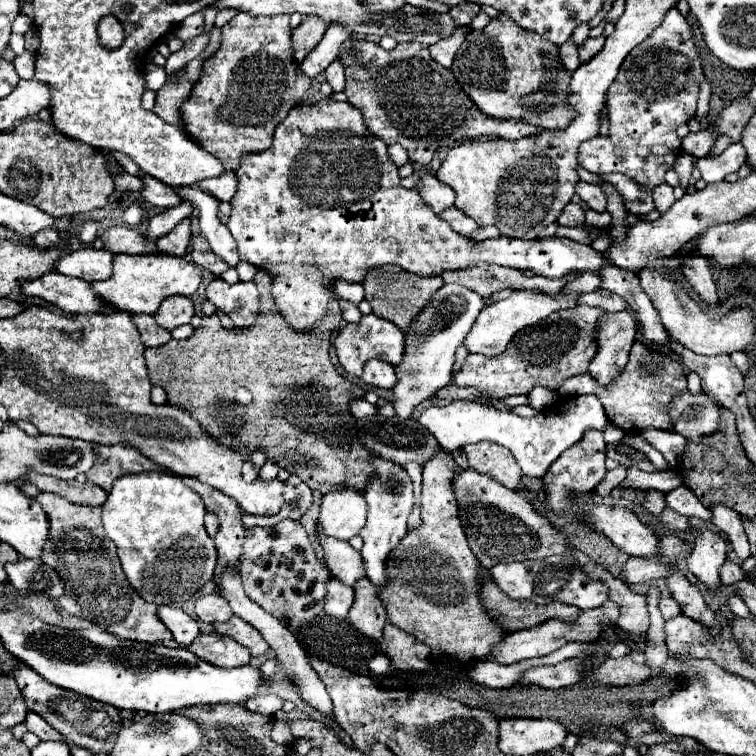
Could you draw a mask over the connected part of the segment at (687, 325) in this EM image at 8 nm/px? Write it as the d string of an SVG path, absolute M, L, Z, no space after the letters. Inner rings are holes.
M645 268L643 272L639 272L639 280L641 280L645 294L651 298L655 310L659 312L659 318L661 318L665 330L669 332L669 336L675 342L679 342L681 346L693 350L695 354L709 354L709 356L733 354L753 342L755 324L751 320L749 308L737 308L737 310L731 310L731 314L727 314L721 320L711 320L707 316L705 308L701 308L701 304L697 300L693 300L689 294L685 294L685 290L681 286L677 286L677 282L673 282L671 278L665 278L663 274Z

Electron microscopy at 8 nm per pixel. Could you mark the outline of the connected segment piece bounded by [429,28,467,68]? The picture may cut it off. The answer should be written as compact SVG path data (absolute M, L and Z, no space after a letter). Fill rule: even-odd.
M459 28L459 32L455 32L455 36L451 36L451 40L441 40L439 44L433 44L433 46L429 48L431 58L433 58L437 64L441 64L441 66L451 68L453 58L455 58L455 54L457 54L457 50L459 50L459 44L463 42L463 32L467 32L467 30L465 30L465 28Z

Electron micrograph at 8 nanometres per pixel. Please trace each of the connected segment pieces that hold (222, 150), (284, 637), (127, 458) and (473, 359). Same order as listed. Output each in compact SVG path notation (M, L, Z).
M247 12L237 14L231 22L221 28L221 46L219 50L205 60L199 80L193 84L189 98L181 106L185 132L195 140L203 150L213 154L223 162L223 168L237 172L239 160L249 152L263 152L271 146L273 132L279 122L283 122L293 106L305 98L311 80L299 76L297 62L291 60L291 28L289 16L251 16Z
M227 572L227 576L223 576L223 588L219 590L219 594L223 594L223 598L227 598L227 602L231 604L231 610L233 610L239 618L243 618L247 624L251 624L253 628L257 628L259 634L267 640L267 644L271 644L271 650L275 652L275 658L281 662L281 666L283 666L283 670L287 672L287 676L293 678L293 684L299 688L299 696L303 698L303 702L307 702L313 710L321 712L323 716L333 718L333 708L331 708L333 704L331 704L331 698L329 698L329 694L327 694L323 682L319 680L319 676L317 676L315 670L311 668L309 658L307 658L303 646L295 640L295 636L293 636L275 616L267 614L259 604L255 604L253 600L247 598L247 594L243 592L243 584L241 584L239 576L235 576L235 572Z
M117 444L117 446L99 446L99 460L85 476L89 482L101 486L105 492L111 492L111 486L117 478L125 474L139 474L139 472L173 474L171 470L157 466L153 460L141 456L141 452L137 452L135 448Z
M577 306L571 310L555 312L535 328L519 332L507 346L507 350L495 358L469 354L463 360L461 370L453 374L451 382L457 386L475 386L487 392L491 398L529 394L535 386L557 392L567 378L585 374L589 362L597 352L595 336L603 314L603 310L591 306Z

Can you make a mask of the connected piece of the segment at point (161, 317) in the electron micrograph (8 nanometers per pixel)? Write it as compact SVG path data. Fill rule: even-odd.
M169 296L159 306L159 312L155 312L157 324L167 330L173 330L181 324L189 324L193 316L195 316L193 300L187 296Z

